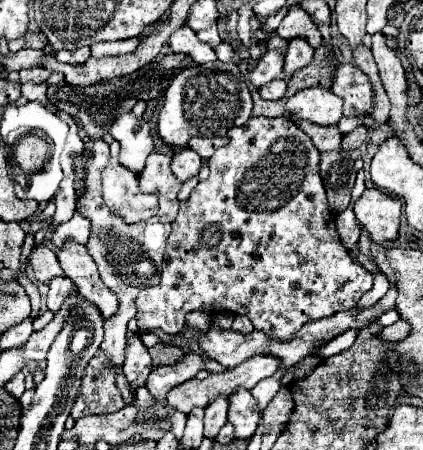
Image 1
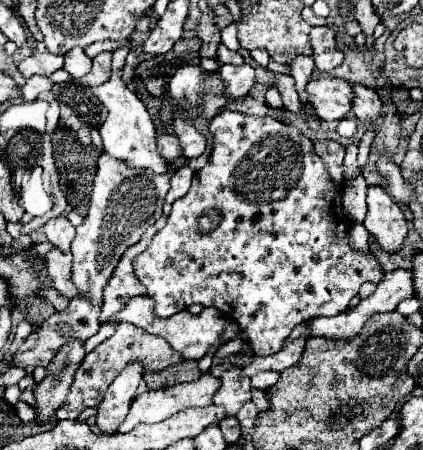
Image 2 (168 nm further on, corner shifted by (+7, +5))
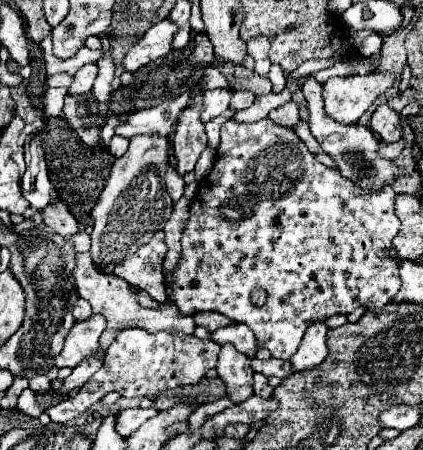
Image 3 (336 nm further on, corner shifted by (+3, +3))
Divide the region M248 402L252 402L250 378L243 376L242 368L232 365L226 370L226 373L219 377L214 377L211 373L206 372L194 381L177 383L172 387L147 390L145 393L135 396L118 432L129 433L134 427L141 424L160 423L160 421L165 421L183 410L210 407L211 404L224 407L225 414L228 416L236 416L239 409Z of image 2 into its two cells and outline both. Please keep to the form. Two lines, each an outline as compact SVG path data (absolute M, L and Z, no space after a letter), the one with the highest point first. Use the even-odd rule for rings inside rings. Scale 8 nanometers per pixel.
M232 365L222 376L221 387L213 395L213 404L224 407L225 414L236 416L241 407L252 402L250 378L243 376L242 368Z
M206 372L202 373L198 379L194 379L194 381L177 383L177 385L172 385L172 387L147 390L145 393L135 396L133 401L131 401L129 412L121 422L118 432L129 433L134 427L138 427L141 424L160 423L160 421L165 421L165 419L169 419L176 413L190 410L190 408L210 407L213 404L213 395L217 392L218 387L221 387L220 378Z

